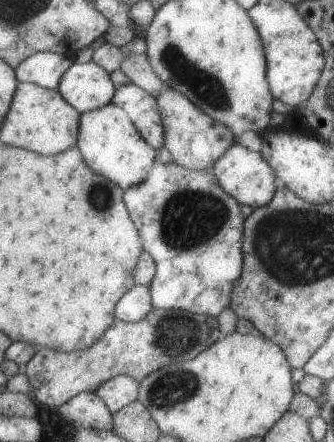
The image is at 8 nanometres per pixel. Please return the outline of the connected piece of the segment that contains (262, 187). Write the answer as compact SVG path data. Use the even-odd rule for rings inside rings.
M235 142L214 163L212 172L220 186L240 204L246 204L255 209L268 204L274 198L277 189L274 180L277 176L261 152L255 152Z

